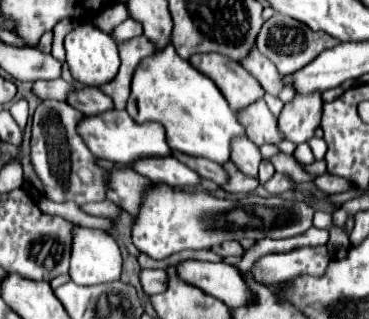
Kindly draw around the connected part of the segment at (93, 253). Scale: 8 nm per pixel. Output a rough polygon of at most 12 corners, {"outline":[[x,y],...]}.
{"outline":[[73,227],[77,285],[117,281],[121,251],[103,229]]}

